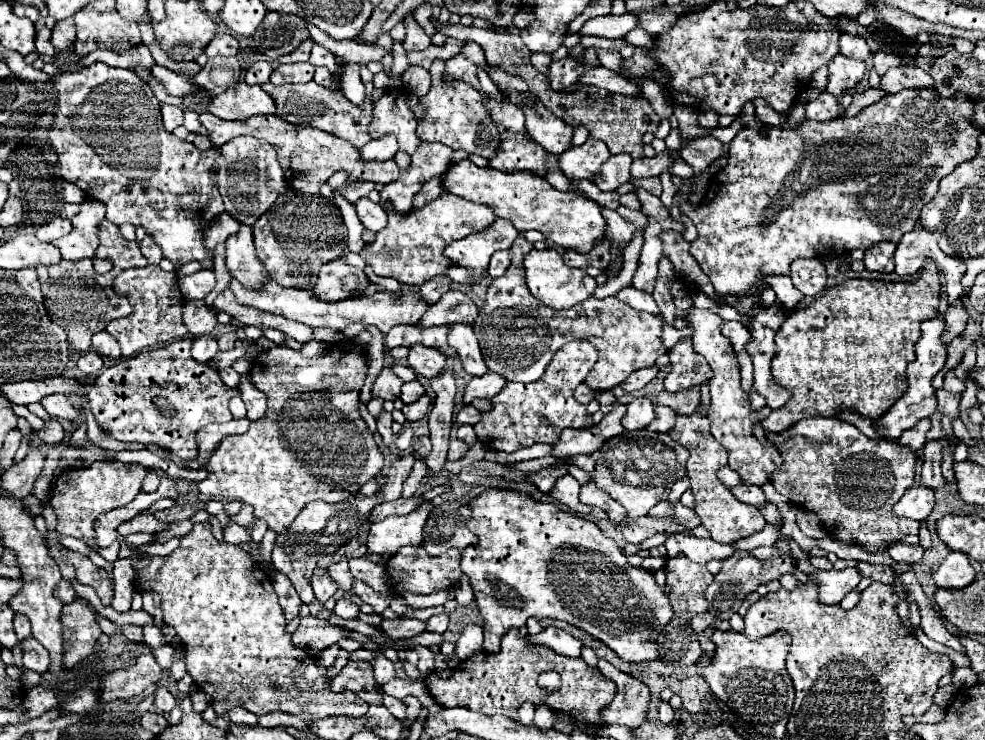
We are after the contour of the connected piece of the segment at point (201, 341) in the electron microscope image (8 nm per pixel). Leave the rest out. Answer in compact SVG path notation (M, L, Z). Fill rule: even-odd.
M211 336L195 338L193 348L191 348L191 356L193 356L197 362L203 362L203 364L209 362L217 352L219 352L219 348L217 348L217 340L211 338Z

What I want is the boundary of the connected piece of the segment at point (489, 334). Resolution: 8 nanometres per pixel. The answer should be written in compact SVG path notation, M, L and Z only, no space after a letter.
M523 234L515 238L515 246L509 248L511 266L503 278L491 280L485 306L473 322L485 364L491 372L505 376L507 382L535 382L563 344L581 338L599 350L599 360L588 373L585 384L595 392L603 392L623 384L631 372L653 366L655 360L667 352L659 338L663 324L661 316L633 310L617 298L597 300L591 296L571 310L551 310L543 306L525 288L523 256L529 254L531 248L533 244L527 242Z

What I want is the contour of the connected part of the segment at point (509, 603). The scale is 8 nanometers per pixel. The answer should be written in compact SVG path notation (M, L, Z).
M485 490L471 502L473 518L467 522L479 544L463 550L461 570L471 578L475 600L485 620L483 650L497 654L501 638L509 628L525 626L527 618L551 618L569 622L603 644L607 644L625 662L657 660L657 636L671 622L673 610L669 604L667 586L657 586L653 572L635 568L627 562L623 550L607 538L595 522L563 512L553 504L535 502L527 494L511 490Z

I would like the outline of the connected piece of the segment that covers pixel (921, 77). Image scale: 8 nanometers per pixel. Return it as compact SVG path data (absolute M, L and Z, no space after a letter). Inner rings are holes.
M911 64L887 70L887 74L883 74L879 82L879 88L887 94L901 92L903 88L925 88L925 86L933 86L933 78L923 68Z

